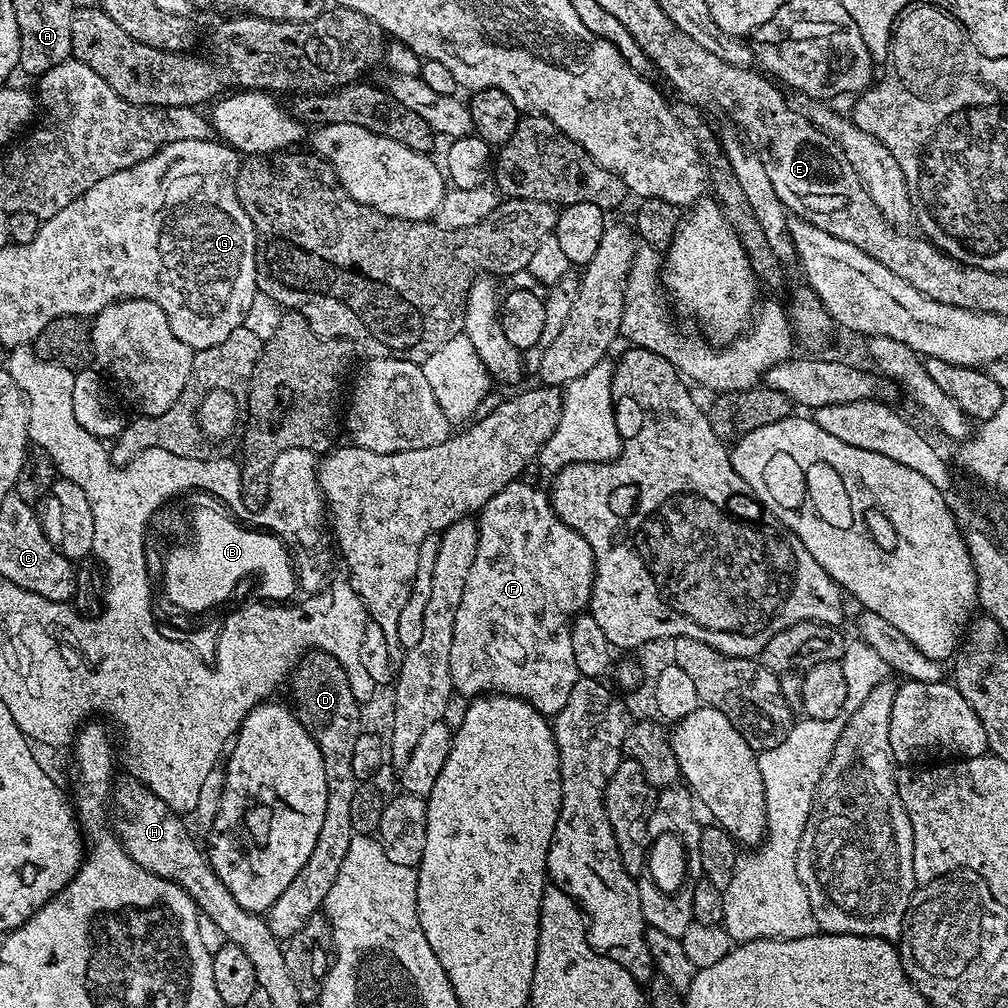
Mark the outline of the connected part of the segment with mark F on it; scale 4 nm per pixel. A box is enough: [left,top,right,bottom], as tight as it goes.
[450,482,594,718]

